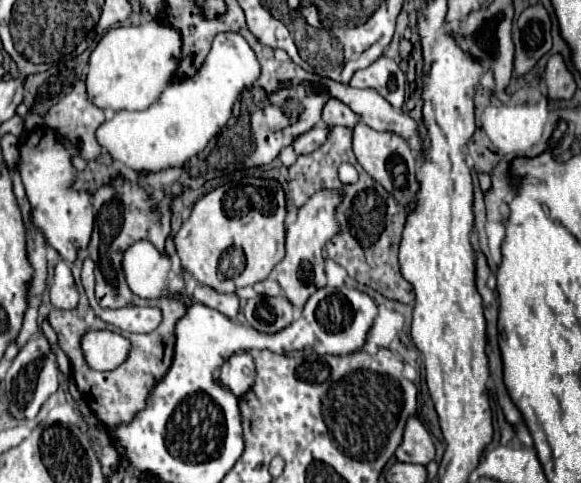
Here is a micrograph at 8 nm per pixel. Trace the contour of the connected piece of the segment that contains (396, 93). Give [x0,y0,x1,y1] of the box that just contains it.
[349,57,405,111]

